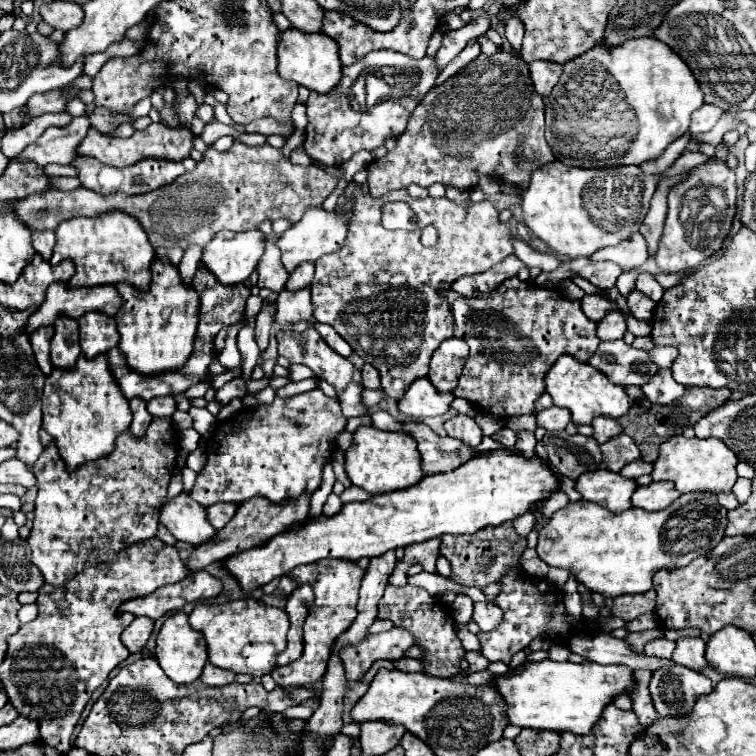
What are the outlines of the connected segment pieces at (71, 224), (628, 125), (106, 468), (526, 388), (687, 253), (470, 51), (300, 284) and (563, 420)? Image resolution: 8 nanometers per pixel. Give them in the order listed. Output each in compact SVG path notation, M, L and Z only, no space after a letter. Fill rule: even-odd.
M104 212L96 218L70 218L62 222L56 228L56 246L50 262L70 258L76 264L76 274L68 282L70 288L118 284L120 280L126 280L146 292L152 280L150 264L154 254L156 252L138 220L126 212Z
M654 36L630 38L630 40L622 42L618 48L606 48L606 44L598 42L594 48L586 50L582 56L566 62L562 66L562 76L560 76L558 84L554 86L552 94L548 96L548 104L546 104L546 142L550 144L556 160L562 160L564 164L572 164L572 166L580 166L580 168L614 168L614 166L624 166L624 164L642 164L646 160L660 156L670 142L684 136L688 130L688 124L690 124L690 114L694 110L698 110L702 104L704 104L704 94L698 88L698 82L694 80L694 74L690 72L686 62L674 50L670 50L670 46L662 44Z
M154 418L144 436L138 438L130 430L122 432L116 440L114 450L108 456L86 462L74 472L66 470L66 464L60 458L54 442L50 442L44 448L44 452L32 466L32 472L38 480L36 484L38 498L34 510L36 514L34 526L26 542L32 550L32 560L42 572L46 584L62 586L66 584L66 580L72 580L84 568L110 562L122 548L138 540L148 540L156 536L158 508L162 508L162 500L166 498L172 468L176 464L176 456L178 456L176 446L180 446L180 438L172 426L172 418Z
M508 278L490 296L464 298L454 290L448 290L444 296L452 308L454 336L470 346L470 356L454 396L476 404L494 418L532 414L534 402L544 392L544 376L552 364L562 354L588 362L600 344L596 322L586 320L580 302L568 300L554 288L528 286L518 278ZM518 332L526 346L538 350L518 350Z
M714 158L690 174L690 178L674 186L668 194L668 216L654 260L664 274L698 268L706 258L722 248L736 216L736 176L724 160Z
M472 40L470 44L466 44L466 48L440 72L440 76L438 76L438 80L436 80L436 84L442 84L444 80L448 80L450 76L454 76L454 72L458 72L458 70L462 70L466 64L470 64L476 56L480 54L480 44L476 42L476 40Z
M300 264L292 274L290 280L286 284L286 290L300 290L300 288L308 288L314 276L314 264Z
M552 406L548 410L542 410L536 414L536 422L538 426L544 426L546 430L564 430L570 422L570 412L566 412L566 408L558 408Z

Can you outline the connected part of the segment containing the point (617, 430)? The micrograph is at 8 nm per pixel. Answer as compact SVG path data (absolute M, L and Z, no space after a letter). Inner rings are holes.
M598 416L598 418L592 422L592 428L594 428L592 438L594 438L598 444L604 444L606 440L622 434L622 426L620 426L618 420L614 420L614 418Z

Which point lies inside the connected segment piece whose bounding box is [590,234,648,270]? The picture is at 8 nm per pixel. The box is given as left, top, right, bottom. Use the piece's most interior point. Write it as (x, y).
(632, 253)

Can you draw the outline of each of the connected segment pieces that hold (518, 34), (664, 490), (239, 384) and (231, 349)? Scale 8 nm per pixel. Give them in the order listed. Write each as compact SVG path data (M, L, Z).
M508 18L506 20L506 38L512 44L514 52L520 52L520 44L524 38L524 24L520 22L520 18Z
M652 482L650 486L640 486L632 496L632 506L644 510L662 510L670 506L680 494L672 482Z
M236 378L236 382L232 380L232 382L228 382L228 384L224 384L218 392L216 392L216 400L218 400L218 404L222 404L222 406L226 406L232 398L236 398L236 396L246 396L246 380L244 378Z
M246 318L238 320L238 324L232 324L228 328L226 348L222 350L222 360L220 360L226 370L232 370L232 368L236 368L242 362L242 356L240 356L240 350L238 350L238 342L236 340L238 340L238 332L240 332L240 328L244 328L244 324L246 324Z

